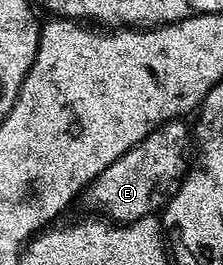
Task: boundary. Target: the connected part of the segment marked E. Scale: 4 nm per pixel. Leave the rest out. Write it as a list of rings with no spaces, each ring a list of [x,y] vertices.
[[[179,118],[158,125],[155,132],[148,134],[148,138],[116,158],[108,170],[100,170],[96,179],[84,189],[84,201],[94,211],[91,213],[101,214],[116,224],[131,224],[157,213],[182,175],[186,139],[192,136],[191,125],[189,128],[186,123],[185,119]]]

